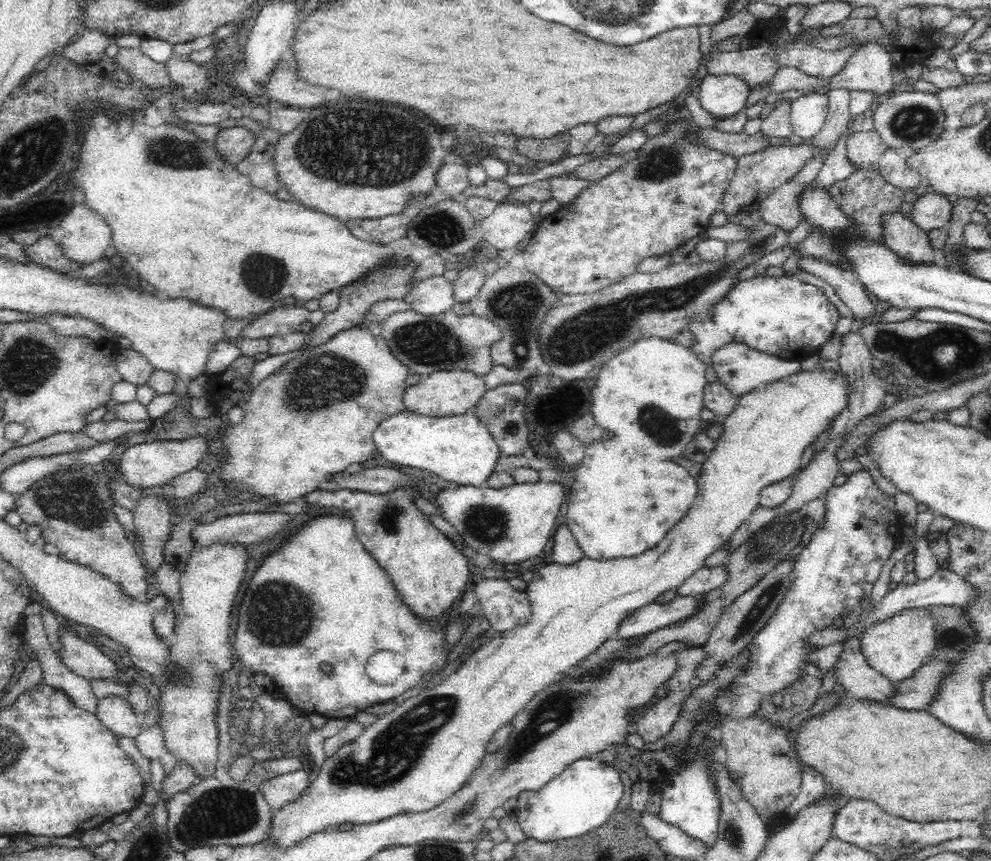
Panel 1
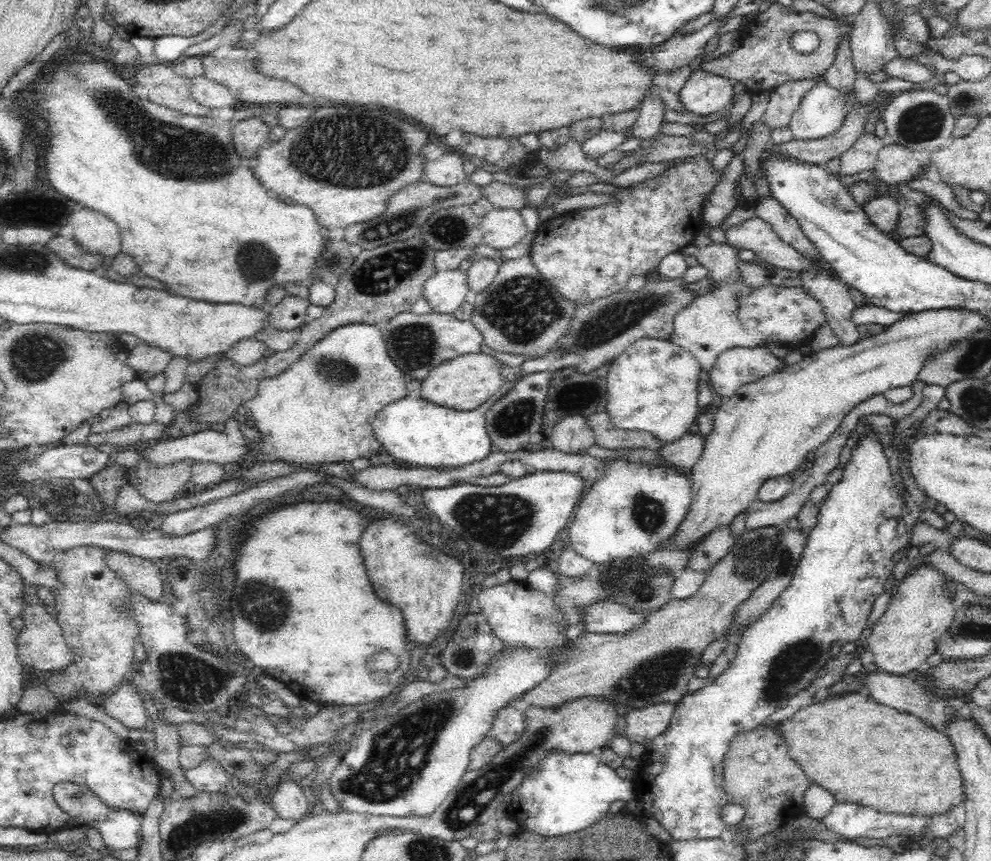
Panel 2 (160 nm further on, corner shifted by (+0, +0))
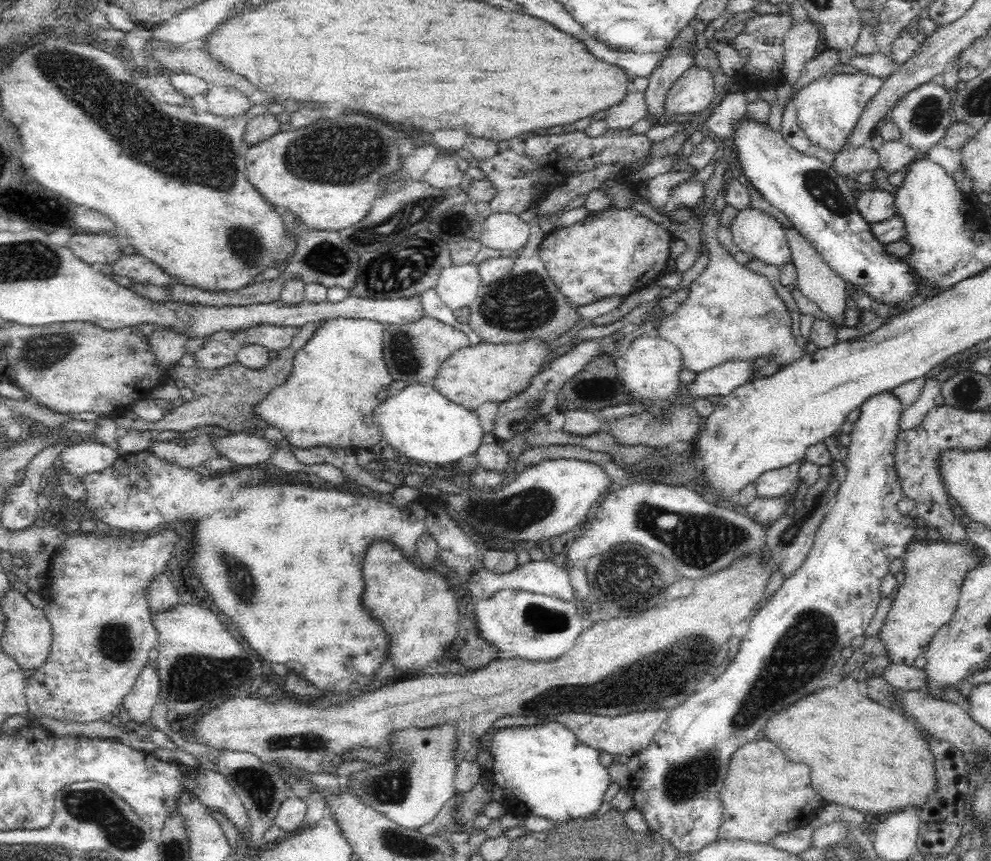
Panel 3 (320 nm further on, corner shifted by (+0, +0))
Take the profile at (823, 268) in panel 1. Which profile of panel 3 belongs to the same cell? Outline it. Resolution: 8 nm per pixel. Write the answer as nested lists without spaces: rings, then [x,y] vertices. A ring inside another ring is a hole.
[[[760,210],[737,213],[731,231],[735,248],[772,266],[791,262],[791,250],[782,224]]]

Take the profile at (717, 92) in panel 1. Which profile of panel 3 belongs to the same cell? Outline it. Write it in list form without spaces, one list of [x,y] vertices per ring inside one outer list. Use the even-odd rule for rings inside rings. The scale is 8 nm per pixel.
[[[693,65],[672,84],[666,98],[666,112],[675,115],[698,114],[710,106],[714,96],[711,72]]]

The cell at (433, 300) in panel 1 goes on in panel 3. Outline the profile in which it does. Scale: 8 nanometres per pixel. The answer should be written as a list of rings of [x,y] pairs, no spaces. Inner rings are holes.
[[[475,263],[450,265],[440,271],[433,289],[440,301],[454,312],[468,307],[476,299],[481,285],[480,279]]]

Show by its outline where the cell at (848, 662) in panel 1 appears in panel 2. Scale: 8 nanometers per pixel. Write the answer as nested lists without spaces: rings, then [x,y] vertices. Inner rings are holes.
[[[861,669],[856,673],[856,680],[862,684],[862,689],[870,691],[868,695],[873,698],[876,703],[894,708],[899,712],[908,712],[919,717],[923,722],[926,722],[933,727],[945,727],[948,724],[948,720],[954,716],[954,714],[963,714],[968,716],[970,705],[964,701],[964,699],[951,699],[942,700],[941,698],[935,698],[931,694],[926,693],[922,687],[918,687],[908,676],[898,677],[883,671],[866,672]]]

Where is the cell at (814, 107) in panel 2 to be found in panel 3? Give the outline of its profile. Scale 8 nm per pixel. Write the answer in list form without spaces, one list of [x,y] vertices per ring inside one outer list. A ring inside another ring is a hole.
[[[861,71],[829,73],[806,85],[796,96],[796,122],[812,143],[830,153],[844,150],[843,142],[855,127],[867,102],[878,94],[883,79]]]

